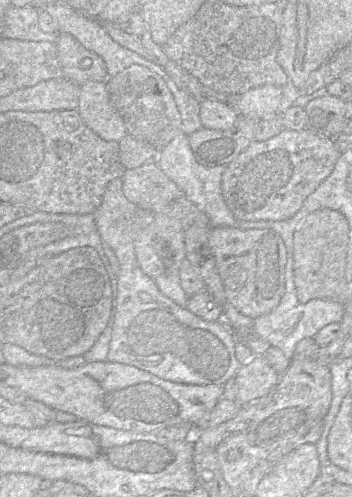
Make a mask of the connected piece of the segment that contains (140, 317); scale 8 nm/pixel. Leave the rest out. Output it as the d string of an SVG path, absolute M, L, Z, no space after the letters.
M115 178L108 183L101 203L92 214L103 241L103 252L117 276L112 336L106 361L134 366L175 383L222 385L229 378L234 377L240 366L234 351L236 339L250 347L254 356L263 355L269 348L269 343L254 333L253 319L241 314L231 304L225 302L223 305L220 321L206 321L164 296L154 281L141 271L136 261L134 242L141 229L153 219L154 214L140 210L126 199L120 178Z

